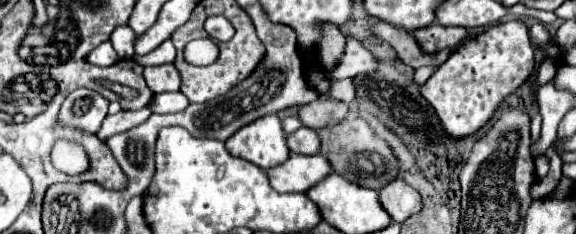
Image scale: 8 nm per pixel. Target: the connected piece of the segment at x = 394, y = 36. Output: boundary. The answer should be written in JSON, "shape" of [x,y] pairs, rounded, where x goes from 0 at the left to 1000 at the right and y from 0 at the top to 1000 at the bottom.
{"shape":[[[649,103],[642,120],[646,162],[663,162],[670,179],[677,179],[691,239],[701,256],[701,274],[715,282],[715,291],[729,291],[729,282],[764,282],[778,256],[781,222],[757,222],[753,239],[740,239],[726,188],[719,188],[719,162],[705,137],[691,137],[691,120],[677,120],[677,103]]]}

